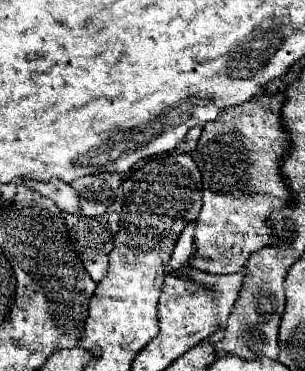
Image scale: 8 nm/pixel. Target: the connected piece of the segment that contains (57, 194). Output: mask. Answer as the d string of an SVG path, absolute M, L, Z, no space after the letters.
M19 178L17 182L27 186L33 192L39 192L41 196L51 198L63 212L71 212L71 214L79 212L77 210L77 206L79 206L77 192L67 182L63 182L59 178L53 178L49 182L37 182L37 180L29 180L29 178Z

